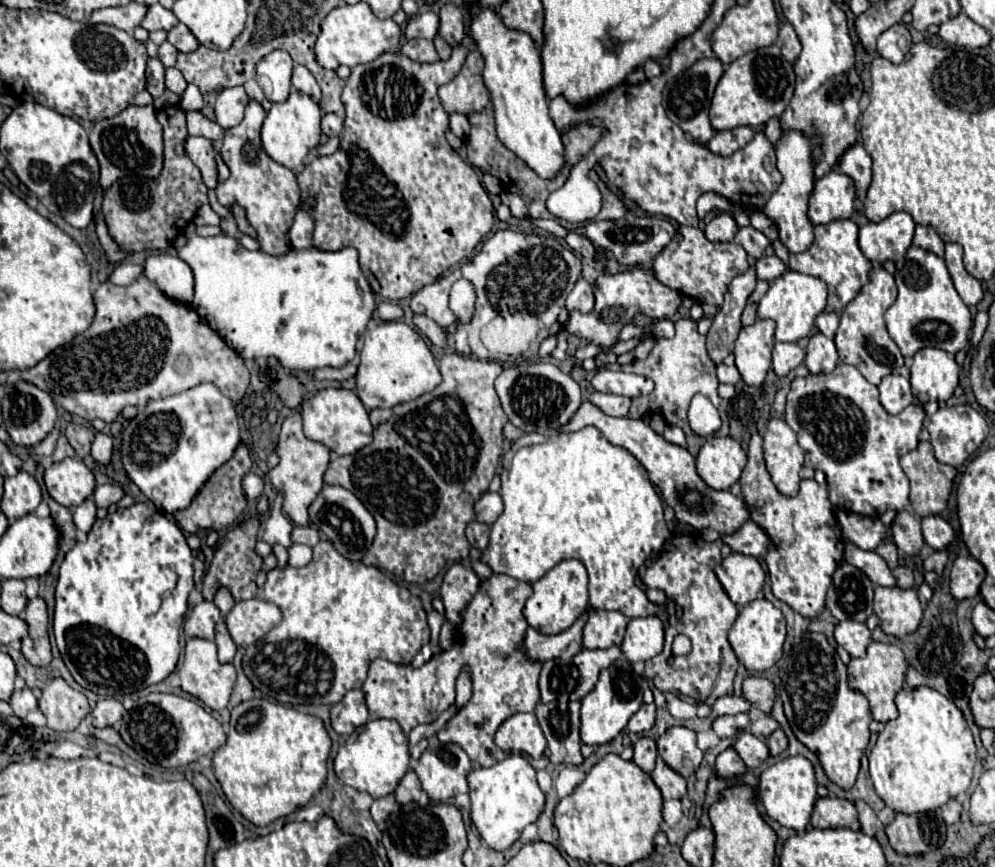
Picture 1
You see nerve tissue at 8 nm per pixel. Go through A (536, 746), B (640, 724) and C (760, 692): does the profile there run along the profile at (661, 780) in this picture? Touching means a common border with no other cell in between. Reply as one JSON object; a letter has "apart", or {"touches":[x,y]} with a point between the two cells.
{"A":"apart","B":"apart","C":"apart"}

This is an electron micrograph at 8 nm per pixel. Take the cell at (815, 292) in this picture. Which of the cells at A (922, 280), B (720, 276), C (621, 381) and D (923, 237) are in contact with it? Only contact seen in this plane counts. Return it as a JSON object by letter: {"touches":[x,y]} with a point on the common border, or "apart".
{"A":"apart","B":"apart","C":"apart","D":"apart"}

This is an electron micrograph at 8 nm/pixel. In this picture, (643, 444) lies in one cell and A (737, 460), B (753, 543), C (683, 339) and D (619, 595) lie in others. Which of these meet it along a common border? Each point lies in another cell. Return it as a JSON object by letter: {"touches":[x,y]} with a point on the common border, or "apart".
{"A":{"touches":[704,480]},"B":{"touches":[736,529]},"C":{"touches":[690,453]},"D":{"touches":[624,449]}}

